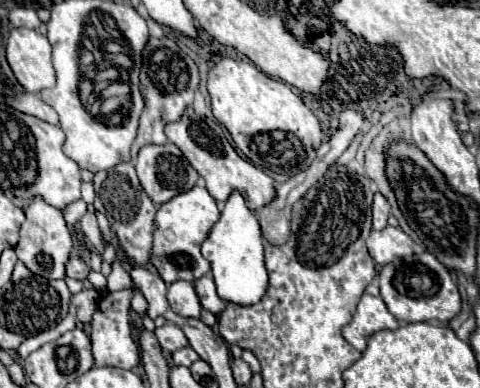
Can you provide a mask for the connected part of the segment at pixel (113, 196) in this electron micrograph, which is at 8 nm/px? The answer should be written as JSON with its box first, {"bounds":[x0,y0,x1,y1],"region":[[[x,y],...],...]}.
{"bounds":[95,163,157,265],"region":[[[119,163],[107,171],[95,173],[95,209],[105,213],[111,229],[117,235],[117,241],[131,263],[147,265],[151,255],[151,241],[153,241],[153,217],[157,213],[155,205],[151,203],[149,195],[143,191],[135,167],[131,163]]]}

